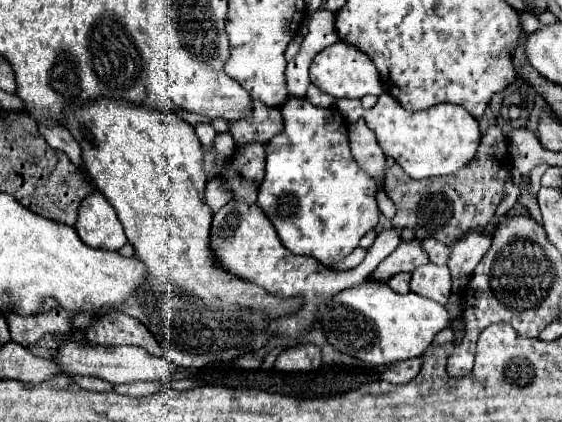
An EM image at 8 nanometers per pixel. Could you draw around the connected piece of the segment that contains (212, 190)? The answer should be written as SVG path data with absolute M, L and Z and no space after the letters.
M213 177L207 183L207 205L211 207L211 211L217 213L229 199L231 199L231 193L221 187L221 177Z

